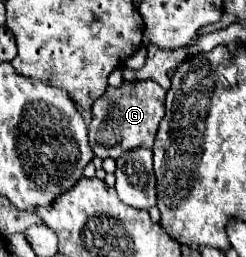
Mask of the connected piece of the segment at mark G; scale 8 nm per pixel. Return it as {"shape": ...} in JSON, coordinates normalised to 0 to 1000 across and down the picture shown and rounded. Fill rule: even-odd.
{"shape":[[[504,315],[488,339],[431,339],[423,370],[374,409],[374,471],[358,494],[366,572],[407,619],[472,619],[553,564],[602,564],[618,580],[634,502],[667,455],[675,354],[626,315]]]}

